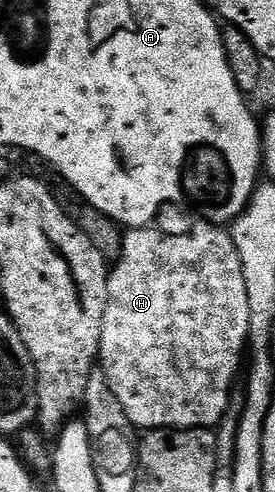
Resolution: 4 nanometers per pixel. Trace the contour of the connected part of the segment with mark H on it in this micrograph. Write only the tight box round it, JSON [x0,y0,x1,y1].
[98,205,250,429]

